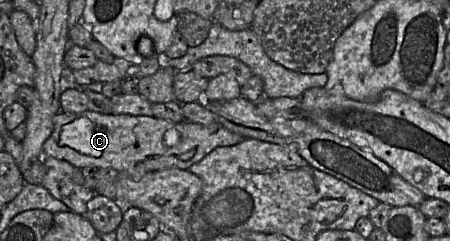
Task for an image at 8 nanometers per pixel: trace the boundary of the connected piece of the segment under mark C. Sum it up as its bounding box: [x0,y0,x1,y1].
[43,110,244,180]

